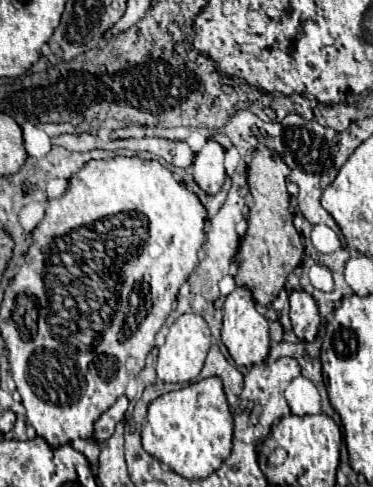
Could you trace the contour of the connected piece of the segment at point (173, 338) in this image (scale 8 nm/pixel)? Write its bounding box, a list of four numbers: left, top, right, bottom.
[157,314,213,384]

